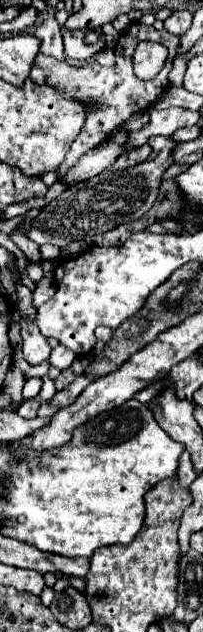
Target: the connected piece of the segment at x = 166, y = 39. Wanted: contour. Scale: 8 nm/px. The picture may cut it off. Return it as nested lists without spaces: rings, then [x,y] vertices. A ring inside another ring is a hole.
[[[131,23],[131,27],[119,37],[117,45],[115,45],[115,57],[117,57],[117,65],[115,67],[101,67],[101,65],[83,65],[83,67],[71,67],[69,63],[61,63],[55,61],[53,57],[43,57],[41,53],[35,57],[35,63],[31,67],[31,81],[35,81],[37,85],[49,85],[55,87],[57,91],[61,91],[61,95],[65,99],[71,101],[79,101],[83,103],[87,109],[87,119],[85,125],[79,133],[79,137],[73,141],[69,153],[65,155],[65,161],[61,163],[61,167],[57,169],[57,175],[65,175],[81,157],[83,153],[87,153],[89,149],[95,149],[97,145],[101,145],[103,141],[107,141],[111,137],[111,133],[121,127],[131,115],[135,115],[137,111],[145,111],[149,109],[157,97],[163,93],[163,89],[169,87],[167,83],[167,73],[171,71],[171,61],[177,55],[179,49],[179,37],[163,31],[155,31],[153,27],[147,27],[143,23]],[[139,41],[159,41],[161,45],[165,45],[169,49],[169,57],[165,61],[165,67],[159,71],[159,75],[151,81],[141,81],[139,77],[135,77],[133,73],[133,51],[139,45]]]

